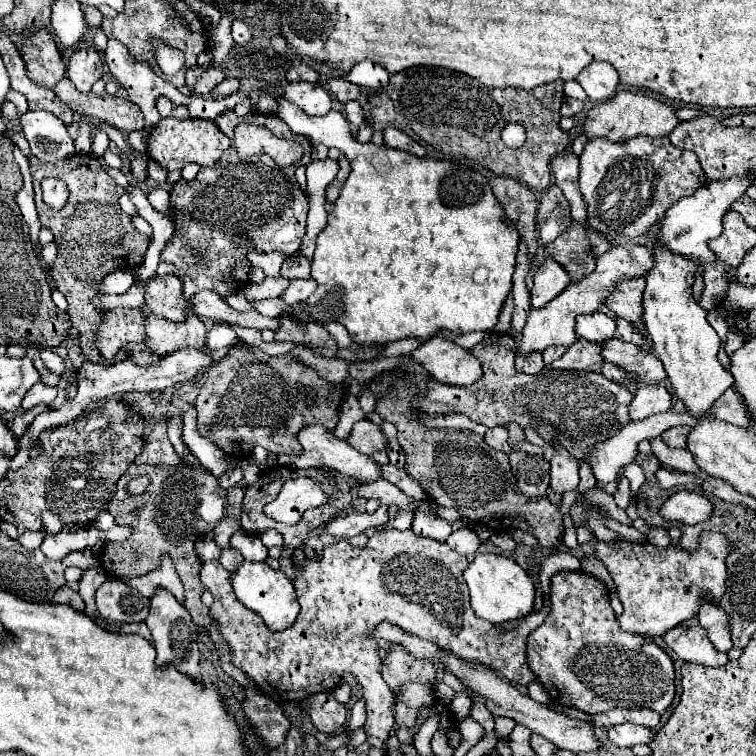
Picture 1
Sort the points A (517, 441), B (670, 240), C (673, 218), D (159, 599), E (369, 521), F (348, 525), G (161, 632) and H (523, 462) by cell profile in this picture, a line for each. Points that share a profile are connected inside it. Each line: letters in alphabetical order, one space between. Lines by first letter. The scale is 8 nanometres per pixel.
A
B C
D G
E F
H

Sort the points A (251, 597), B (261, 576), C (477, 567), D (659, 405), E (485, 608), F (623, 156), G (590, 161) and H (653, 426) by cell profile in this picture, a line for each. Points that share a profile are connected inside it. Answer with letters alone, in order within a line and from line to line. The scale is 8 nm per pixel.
A B
C E
D
F G
H

